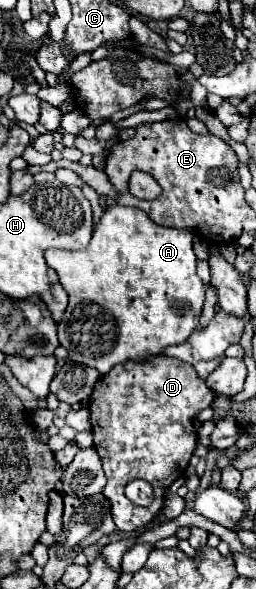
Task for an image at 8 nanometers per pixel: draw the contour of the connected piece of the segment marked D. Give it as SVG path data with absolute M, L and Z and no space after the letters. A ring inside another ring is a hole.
M157 356L145 364L135 364L135 362L117 364L109 374L97 380L93 394L89 398L91 426L93 426L95 450L103 462L103 472L107 476L107 486L103 494L111 502L113 520L121 532L135 532L137 528L149 526L155 514L163 508L163 498L165 498L167 488L179 476L185 474L189 460L197 448L197 432L195 432L193 422L203 408L211 406L213 400L215 400L215 394L205 386L205 380L197 376L191 364L181 362L177 358L167 358L167 356ZM137 478L147 480L155 490L155 500L147 508L135 506L123 494L123 488L131 480L137 480Z

